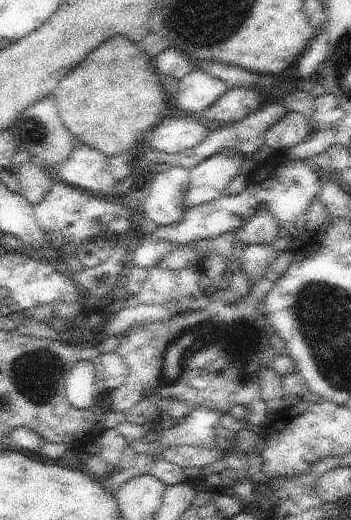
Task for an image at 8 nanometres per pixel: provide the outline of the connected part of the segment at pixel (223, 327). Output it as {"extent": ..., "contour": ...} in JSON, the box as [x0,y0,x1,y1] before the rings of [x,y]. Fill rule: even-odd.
{"extent":[110,251,294,427],"contour":[[[294,251],[280,252],[273,265],[269,267],[265,277],[262,277],[254,286],[251,286],[249,295],[236,304],[225,303],[220,298],[209,301],[202,311],[183,312],[175,314],[166,322],[151,322],[143,327],[130,326],[127,331],[117,336],[117,353],[125,360],[130,372],[128,380],[113,393],[110,393],[110,411],[129,411],[135,403],[145,397],[145,393],[154,387],[161,393],[162,399],[176,397],[183,400],[191,410],[198,405],[220,409],[222,413],[228,412],[232,404],[241,404],[247,408],[246,418],[251,427],[264,425],[266,416],[266,403],[262,396],[262,387],[259,381],[259,372],[262,357],[270,346],[265,326],[268,324],[264,311],[264,299],[267,292],[277,283],[283,272],[289,267]]]}

